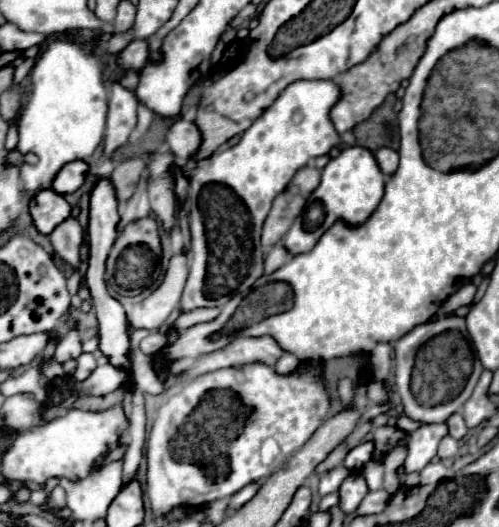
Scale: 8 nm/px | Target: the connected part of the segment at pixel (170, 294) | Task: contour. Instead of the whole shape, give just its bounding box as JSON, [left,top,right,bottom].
[127,251,189,329]

